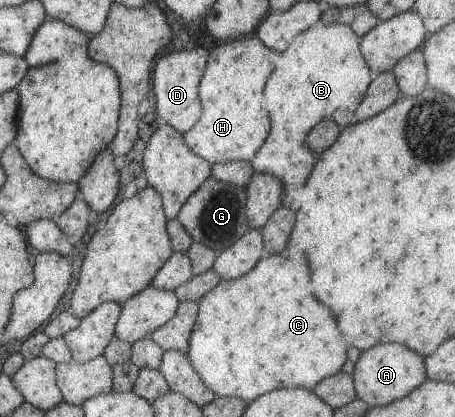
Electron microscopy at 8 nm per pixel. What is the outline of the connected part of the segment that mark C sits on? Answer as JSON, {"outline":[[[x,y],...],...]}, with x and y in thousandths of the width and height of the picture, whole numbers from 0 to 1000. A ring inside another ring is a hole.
{"outline":[[[580,609],[541,657],[481,679],[431,724],[431,779],[409,842],[420,880],[473,950],[556,962],[565,950],[618,930],[686,935],[701,914],[730,902],[758,871],[765,835],[719,746],[670,688],[653,679],[657,635],[626,621],[635,609]]]}

